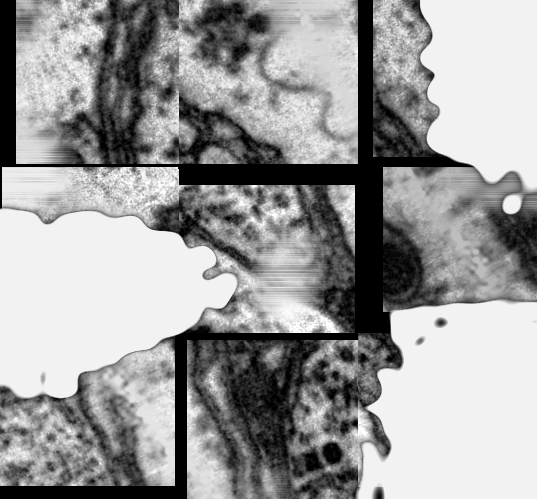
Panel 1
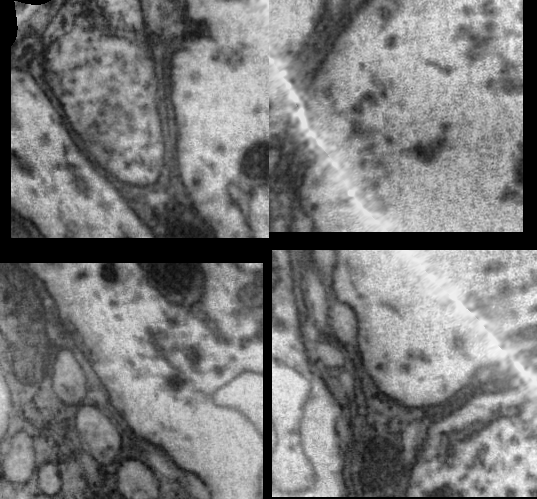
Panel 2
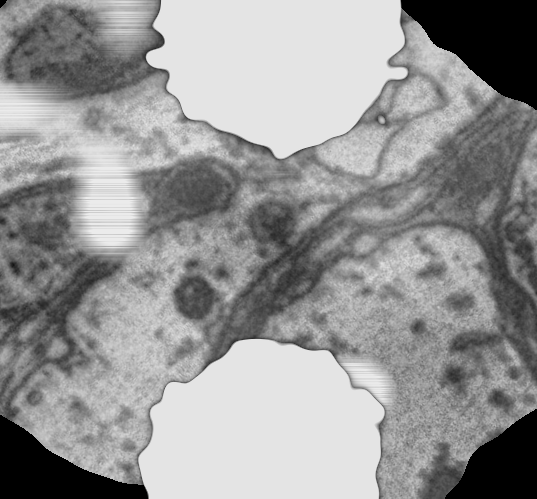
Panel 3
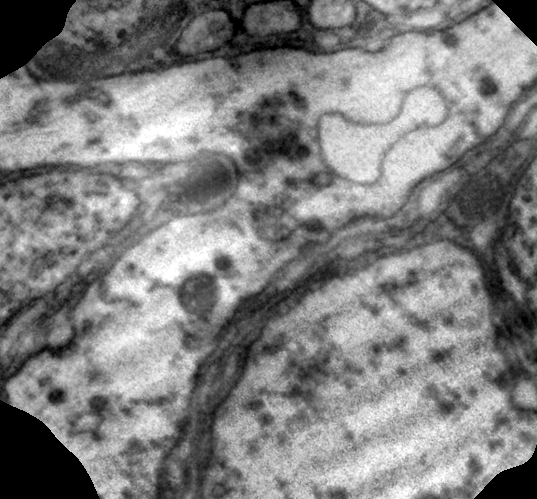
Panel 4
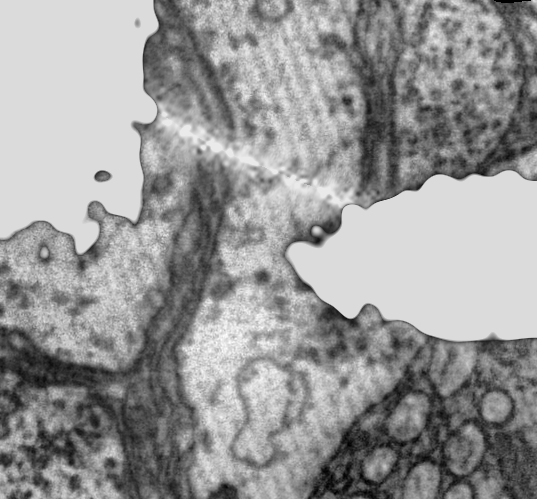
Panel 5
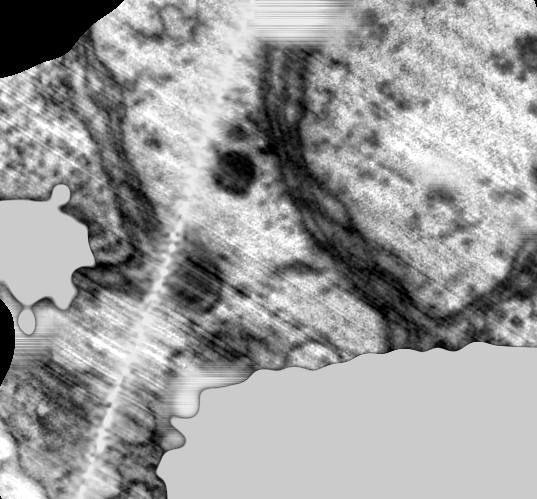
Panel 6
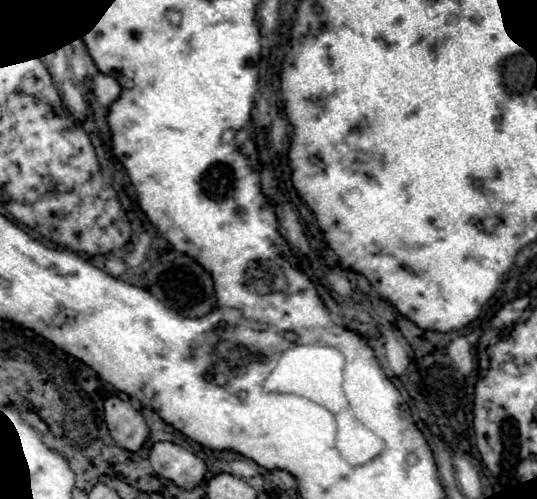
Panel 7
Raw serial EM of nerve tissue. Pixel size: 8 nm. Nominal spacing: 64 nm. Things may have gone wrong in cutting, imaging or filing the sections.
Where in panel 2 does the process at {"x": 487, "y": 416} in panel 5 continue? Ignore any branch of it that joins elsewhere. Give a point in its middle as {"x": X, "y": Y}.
{"x": 19, "y": 465}

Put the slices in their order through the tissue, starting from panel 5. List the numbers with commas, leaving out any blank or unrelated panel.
5, 6, 1, 4, 7, 3, 2

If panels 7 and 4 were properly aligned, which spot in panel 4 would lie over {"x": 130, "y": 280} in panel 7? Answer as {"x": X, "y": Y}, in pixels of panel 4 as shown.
{"x": 152, "y": 168}

